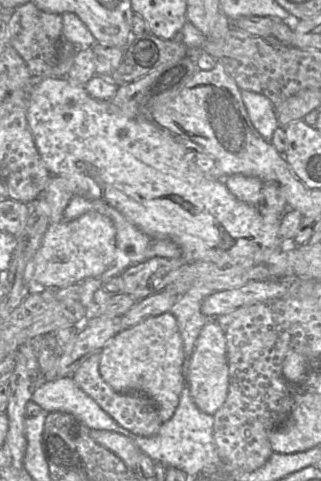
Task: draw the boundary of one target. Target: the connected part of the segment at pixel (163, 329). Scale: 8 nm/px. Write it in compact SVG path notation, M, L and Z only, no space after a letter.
M166 312L121 329L100 351L99 372L118 393L141 393L155 403L163 423L178 407L185 386L185 354L177 320Z

